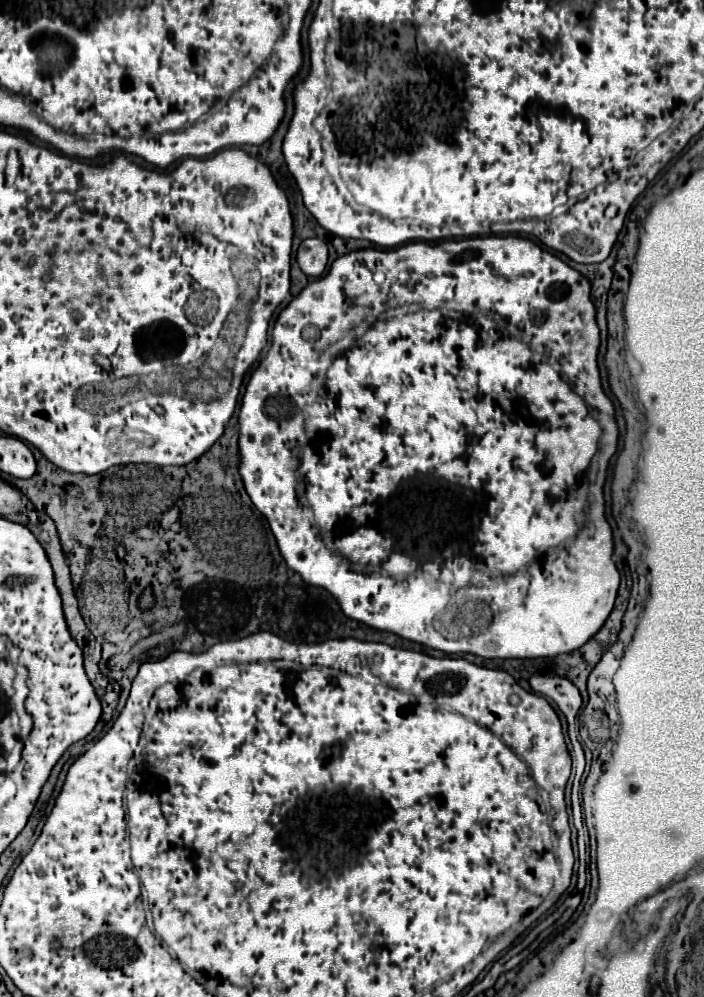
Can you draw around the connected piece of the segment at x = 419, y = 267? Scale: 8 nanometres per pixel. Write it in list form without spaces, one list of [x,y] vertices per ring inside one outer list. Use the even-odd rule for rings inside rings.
[[[491,234],[484,236],[484,238],[442,240],[436,244],[410,242],[410,244],[392,248],[392,250],[366,248],[366,250],[348,252],[348,254],[334,260],[334,264],[330,266],[326,276],[322,276],[320,280],[308,282],[302,288],[302,292],[298,296],[294,296],[290,300],[290,304],[276,318],[276,324],[272,330],[270,350],[260,360],[258,368],[252,372],[252,376],[246,384],[246,394],[242,398],[242,406],[240,406],[240,414],[238,414],[238,424],[240,424],[238,474],[244,482],[244,488],[250,496],[250,500],[266,516],[266,520],[268,520],[268,524],[276,536],[278,550],[280,550],[282,558],[286,560],[288,568],[298,572],[306,584],[328,590],[334,596],[334,600],[338,602],[340,610],[348,618],[358,620],[358,622],[366,624],[370,628],[376,628],[376,630],[392,632],[400,638],[410,640],[410,642],[418,642],[422,646],[428,646],[428,648],[434,648],[434,650],[440,650],[446,654],[468,652],[468,654],[476,654],[482,658],[548,658],[548,656],[556,656],[556,654],[564,654],[564,652],[574,652],[574,650],[582,648],[592,636],[596,636],[596,632],[604,626],[604,622],[608,620],[608,616],[612,612],[618,584],[620,584],[620,574],[612,562],[614,536],[612,536],[612,528],[610,528],[606,514],[604,514],[604,494],[602,494],[602,498],[592,498],[589,506],[590,512],[587,512],[584,521],[584,508],[588,504],[588,488],[580,484],[584,470],[588,468],[592,456],[598,452],[598,444],[600,444],[600,452],[598,452],[599,472],[597,472],[597,481],[595,482],[606,479],[610,458],[613,457],[618,448],[618,424],[616,424],[616,420],[612,420],[614,418],[614,404],[604,394],[600,378],[598,378],[600,376],[598,348],[600,348],[600,330],[596,326],[596,308],[590,300],[588,278],[582,276],[580,272],[576,272],[574,268],[570,268],[558,256],[540,248],[536,242],[532,242],[527,237],[515,234],[507,234],[506,236]],[[376,272],[384,274],[382,284],[374,282]],[[428,298],[437,300],[437,305],[443,301],[456,300],[457,303],[466,302],[467,304],[470,302],[474,306],[478,306],[480,310],[494,310],[496,314],[504,316],[510,322],[510,330],[508,330],[508,326],[500,326],[494,320],[494,312],[490,312],[490,314],[482,314],[482,312],[464,314],[464,312],[454,312],[454,310],[442,312],[438,308],[418,310],[418,312],[408,312],[402,318],[388,316],[384,320],[374,322],[372,328],[368,328],[368,330],[365,327],[362,329],[352,328],[320,355],[320,352],[328,344],[332,344],[340,334],[344,334],[350,328],[352,318],[356,322],[360,322],[362,316],[370,314],[370,308],[373,308],[374,314],[382,314],[389,308],[396,308],[402,304],[422,304]],[[306,326],[318,328],[320,338],[314,342],[304,340],[302,332]],[[347,350],[348,352],[344,354],[344,360],[346,360],[344,364],[332,364],[340,354]],[[314,383],[315,386],[317,384],[320,386],[320,390],[312,398],[310,390],[314,388]],[[588,406],[596,408],[600,412],[600,416],[604,416],[602,418],[604,436],[602,436],[600,420],[594,418],[594,414],[590,412]],[[284,452],[300,452],[300,454],[294,460],[288,460],[288,458],[284,460]],[[564,544],[566,544],[564,552],[560,552],[560,554],[552,556],[552,560],[544,562],[544,558],[548,554],[558,552],[558,548]],[[514,574],[516,574],[516,582],[490,582],[492,578],[506,578],[506,576],[514,576]]]

